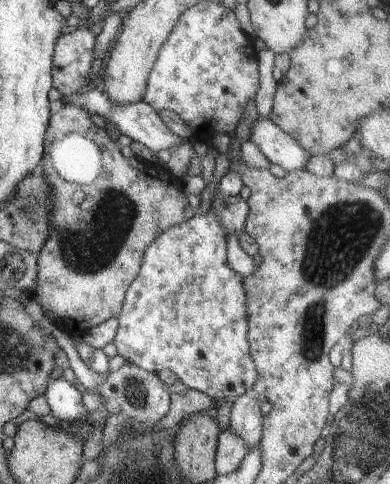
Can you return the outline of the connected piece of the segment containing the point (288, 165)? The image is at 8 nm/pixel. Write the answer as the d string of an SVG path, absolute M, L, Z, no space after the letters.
M259 117L253 122L248 140L258 146L269 163L279 166L286 173L303 170L309 158L307 152L289 134L267 118Z

